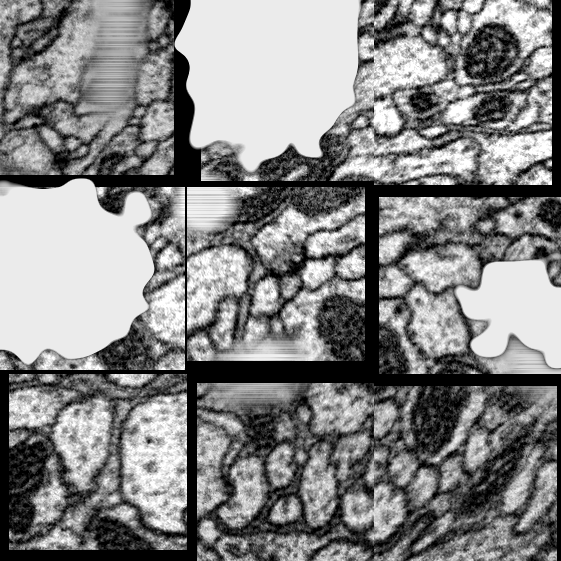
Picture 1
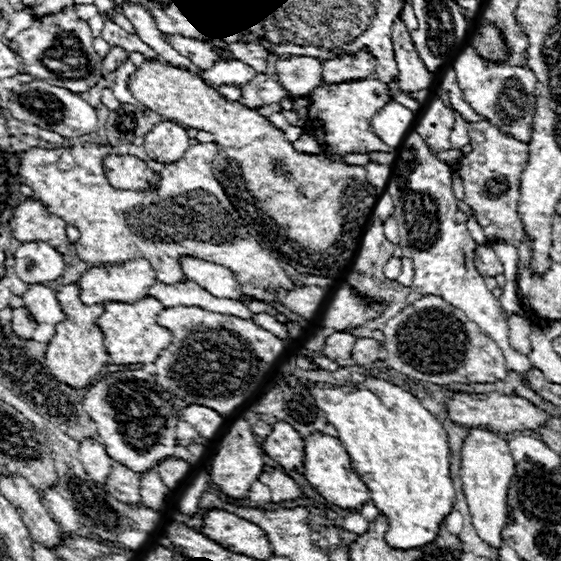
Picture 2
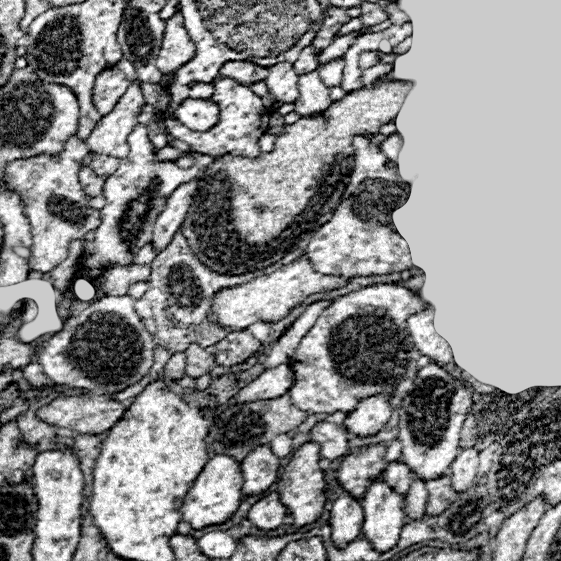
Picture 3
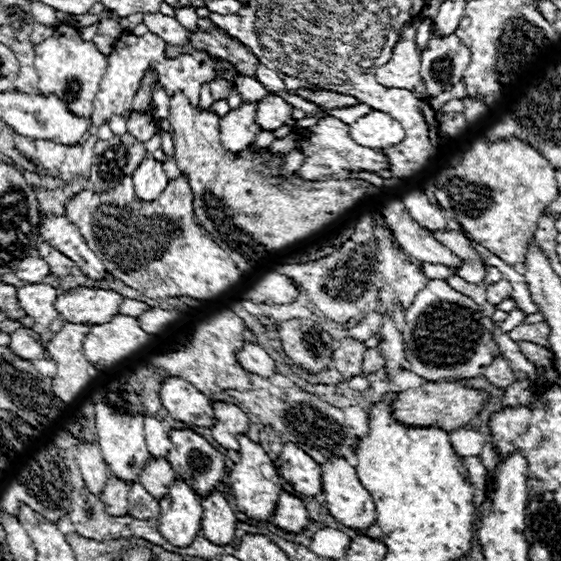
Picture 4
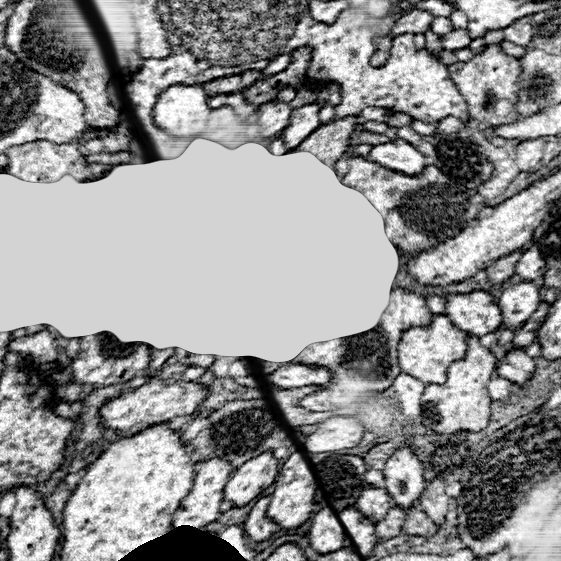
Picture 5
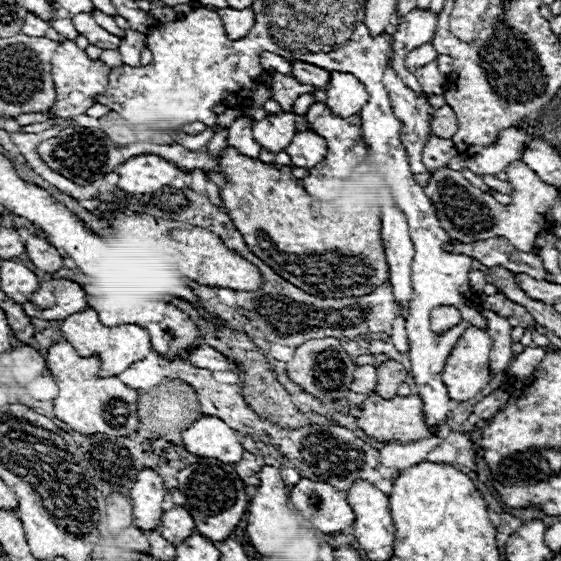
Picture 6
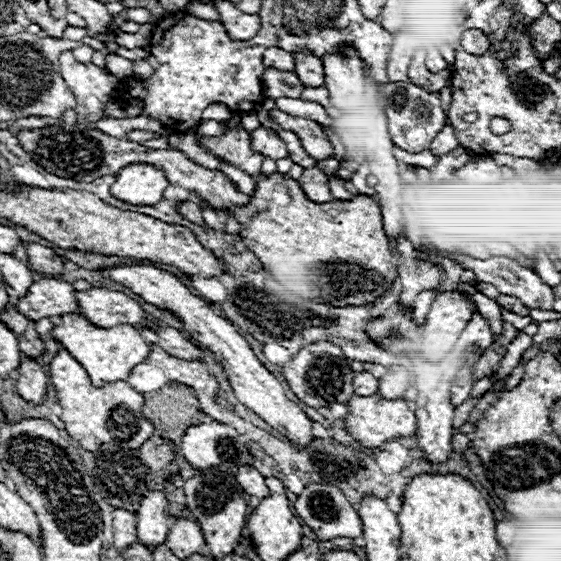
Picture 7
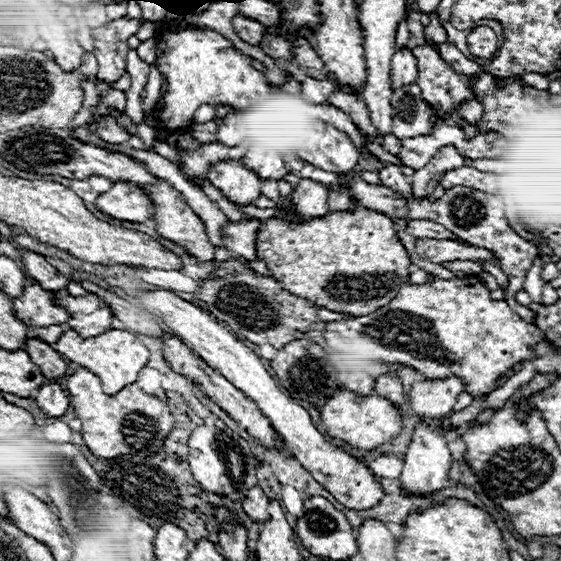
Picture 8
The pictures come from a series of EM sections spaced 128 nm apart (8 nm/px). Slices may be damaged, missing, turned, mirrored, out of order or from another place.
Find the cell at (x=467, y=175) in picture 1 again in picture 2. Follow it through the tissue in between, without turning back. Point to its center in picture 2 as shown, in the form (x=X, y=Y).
(x=122, y=172)

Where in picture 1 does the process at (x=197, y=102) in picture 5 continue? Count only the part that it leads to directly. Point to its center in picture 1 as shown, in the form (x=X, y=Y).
(x=160, y=122)

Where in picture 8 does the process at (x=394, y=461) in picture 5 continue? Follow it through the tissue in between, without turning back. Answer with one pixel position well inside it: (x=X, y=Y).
(x=172, y=544)

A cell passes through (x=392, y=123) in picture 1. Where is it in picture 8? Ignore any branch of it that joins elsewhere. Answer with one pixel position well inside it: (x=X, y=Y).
(x=128, y=202)

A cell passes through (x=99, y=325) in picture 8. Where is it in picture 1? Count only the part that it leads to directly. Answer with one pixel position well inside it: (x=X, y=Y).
(x=331, y=341)

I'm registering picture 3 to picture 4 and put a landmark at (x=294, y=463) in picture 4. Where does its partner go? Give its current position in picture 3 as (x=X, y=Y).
(x=258, y=474)

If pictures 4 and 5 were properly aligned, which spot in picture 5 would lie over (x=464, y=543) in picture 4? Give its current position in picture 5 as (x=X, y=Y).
(x=81, y=537)

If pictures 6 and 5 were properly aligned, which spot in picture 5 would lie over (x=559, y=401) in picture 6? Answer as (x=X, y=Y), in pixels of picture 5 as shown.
(x=6, y=397)

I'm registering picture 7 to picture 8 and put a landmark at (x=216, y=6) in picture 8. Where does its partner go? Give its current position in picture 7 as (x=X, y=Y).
(x=228, y=11)

